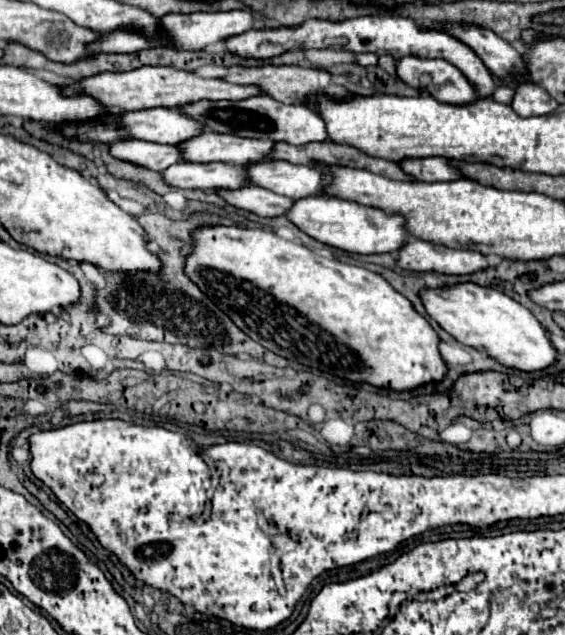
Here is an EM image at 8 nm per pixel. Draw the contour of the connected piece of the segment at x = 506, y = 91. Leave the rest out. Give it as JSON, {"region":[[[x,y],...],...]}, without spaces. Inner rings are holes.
{"region":[[[499,86],[499,88],[493,92],[493,96],[491,96],[491,98],[493,98],[495,102],[509,104],[513,96],[515,96],[515,88],[511,88],[511,86]]]}

